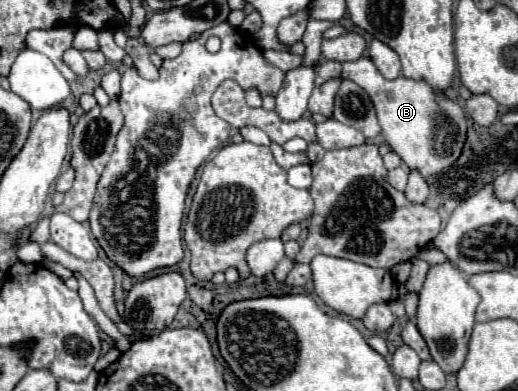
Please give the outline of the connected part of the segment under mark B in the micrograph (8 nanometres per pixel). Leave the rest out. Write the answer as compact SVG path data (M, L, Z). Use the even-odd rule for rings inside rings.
M367 57L343 63L341 79L349 79L367 91L377 111L381 135L385 137L389 147L403 159L403 163L409 169L417 169L427 183L433 183L437 179L437 173L457 163L467 139L465 113L457 103L453 103L445 95L435 95L425 81L413 81L407 77L399 77L393 81L383 79L375 63Z

